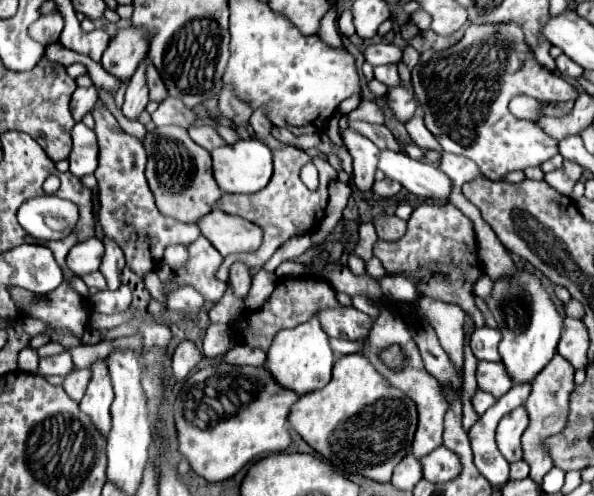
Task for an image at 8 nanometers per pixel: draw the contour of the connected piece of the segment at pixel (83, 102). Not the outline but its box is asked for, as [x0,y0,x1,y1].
[70,86,98,122]

